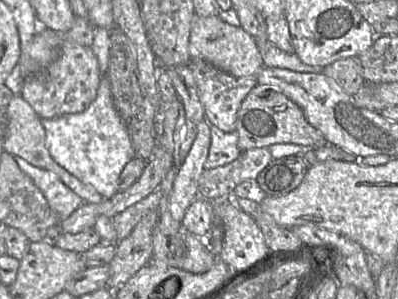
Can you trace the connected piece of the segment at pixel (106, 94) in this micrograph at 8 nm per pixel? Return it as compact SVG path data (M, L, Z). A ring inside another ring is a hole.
M96 27L91 45L100 70L100 83L94 101L83 112L41 119L46 134L45 146L52 159L82 183L92 186L105 199L119 192L119 176L125 165L135 157L127 126L113 104L107 77L109 30Z

